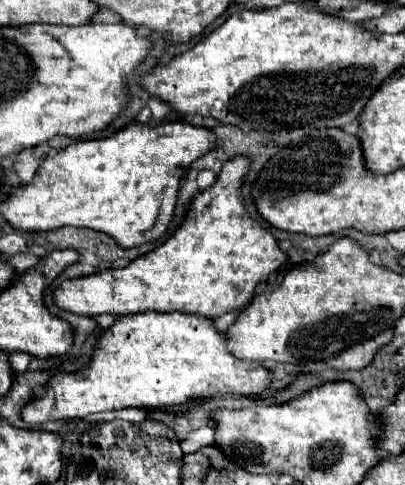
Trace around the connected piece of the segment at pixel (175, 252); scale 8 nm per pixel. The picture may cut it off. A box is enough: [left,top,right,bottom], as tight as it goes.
[52,155,286,319]

